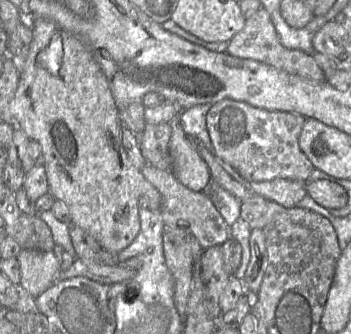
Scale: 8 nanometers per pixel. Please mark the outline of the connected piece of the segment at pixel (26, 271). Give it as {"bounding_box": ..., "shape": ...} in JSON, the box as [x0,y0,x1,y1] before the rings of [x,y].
{"bounding_box":[17,249,61,297],"shape":[[[22,249],[17,256],[20,264],[20,288],[37,297],[58,281],[61,272],[53,251]]]}

